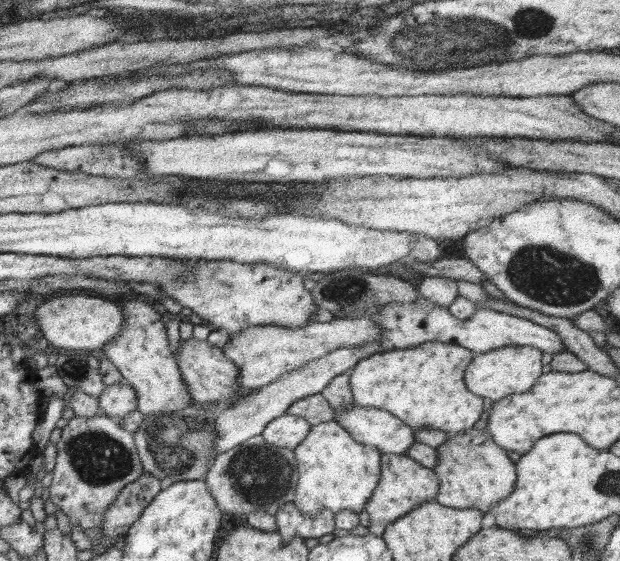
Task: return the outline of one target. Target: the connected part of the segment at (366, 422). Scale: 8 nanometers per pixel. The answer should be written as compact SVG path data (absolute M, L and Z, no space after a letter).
M353 403L352 406L344 410L334 410L334 420L346 429L353 439L363 445L376 447L379 451L386 454L406 455L406 449L413 443L419 442L414 438L414 429L405 425L401 419L392 413L376 407L361 407Z

